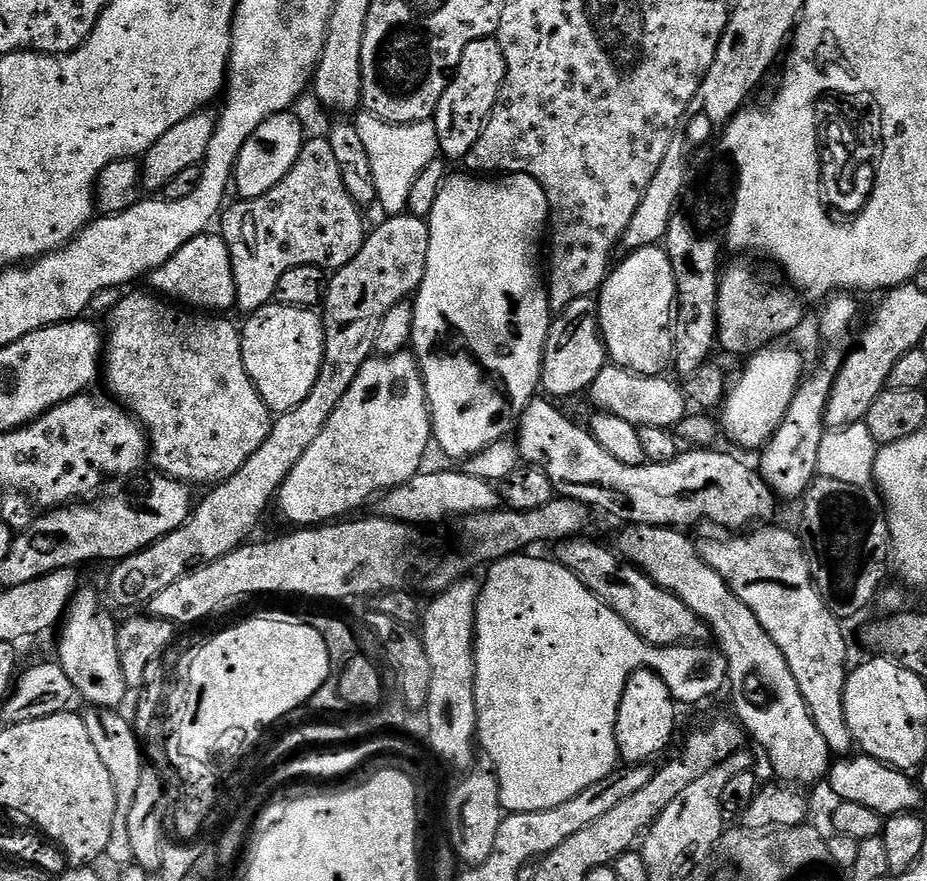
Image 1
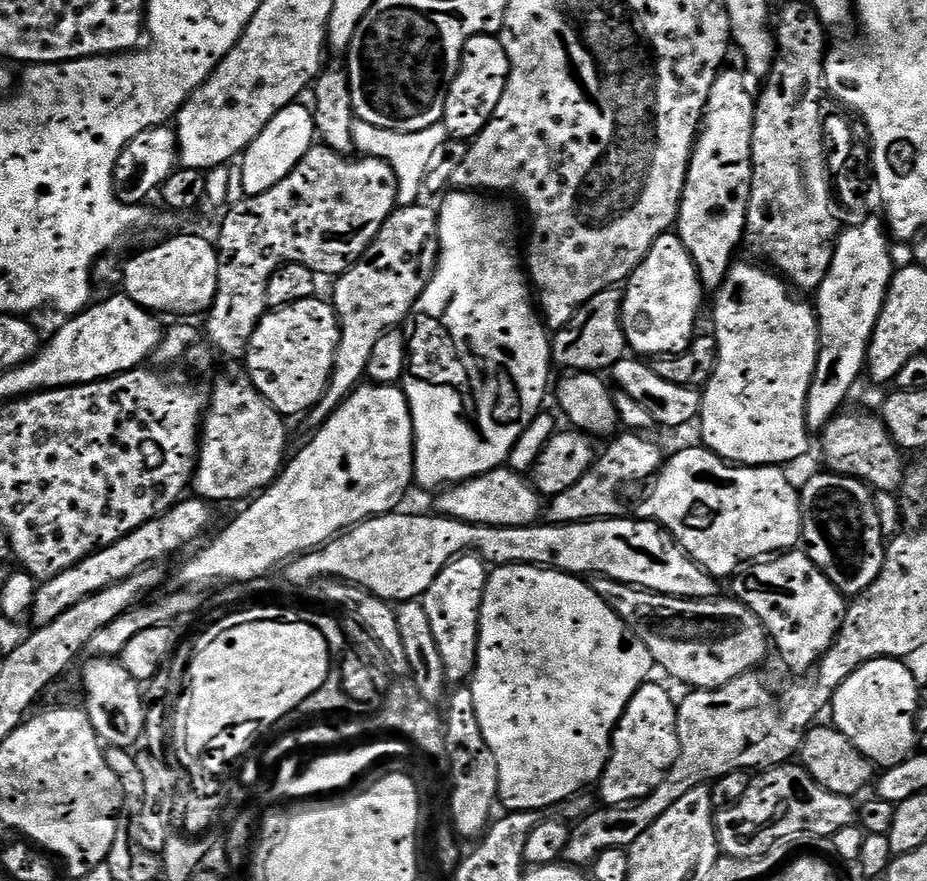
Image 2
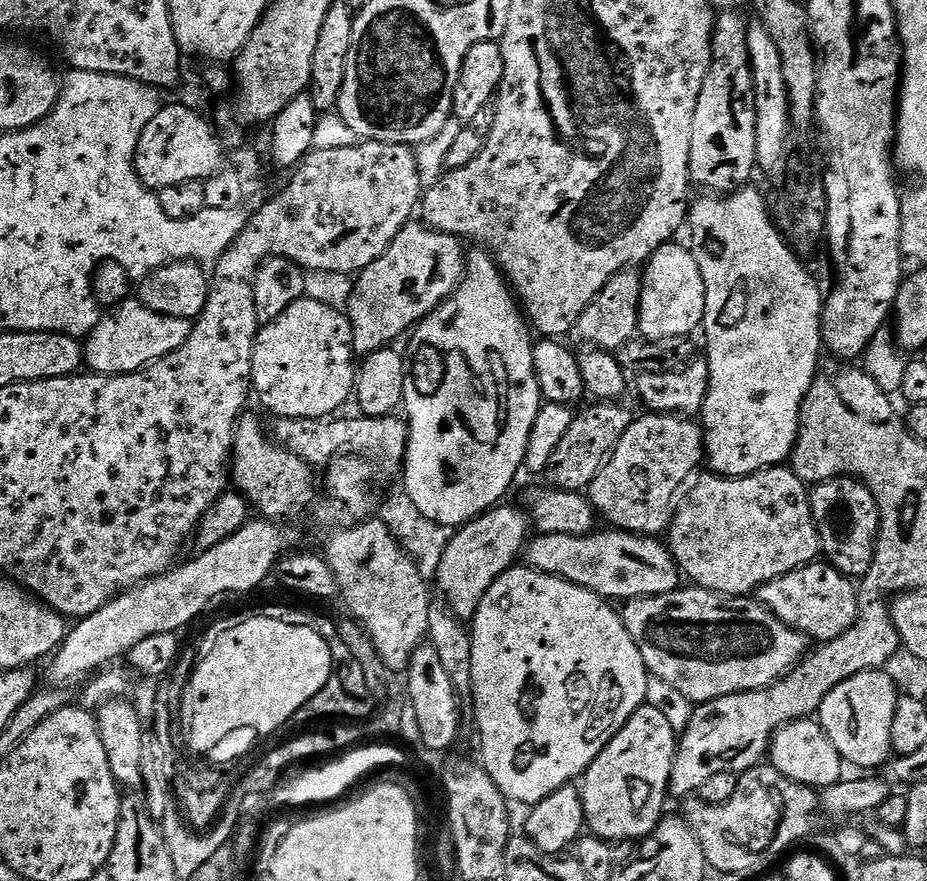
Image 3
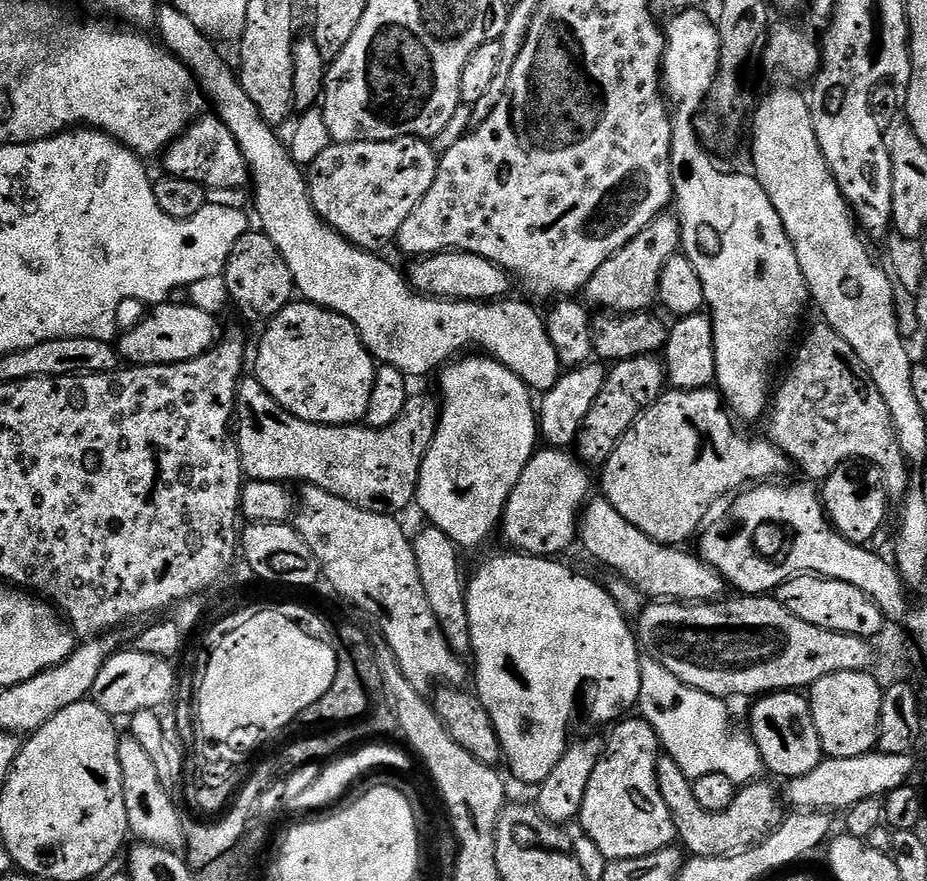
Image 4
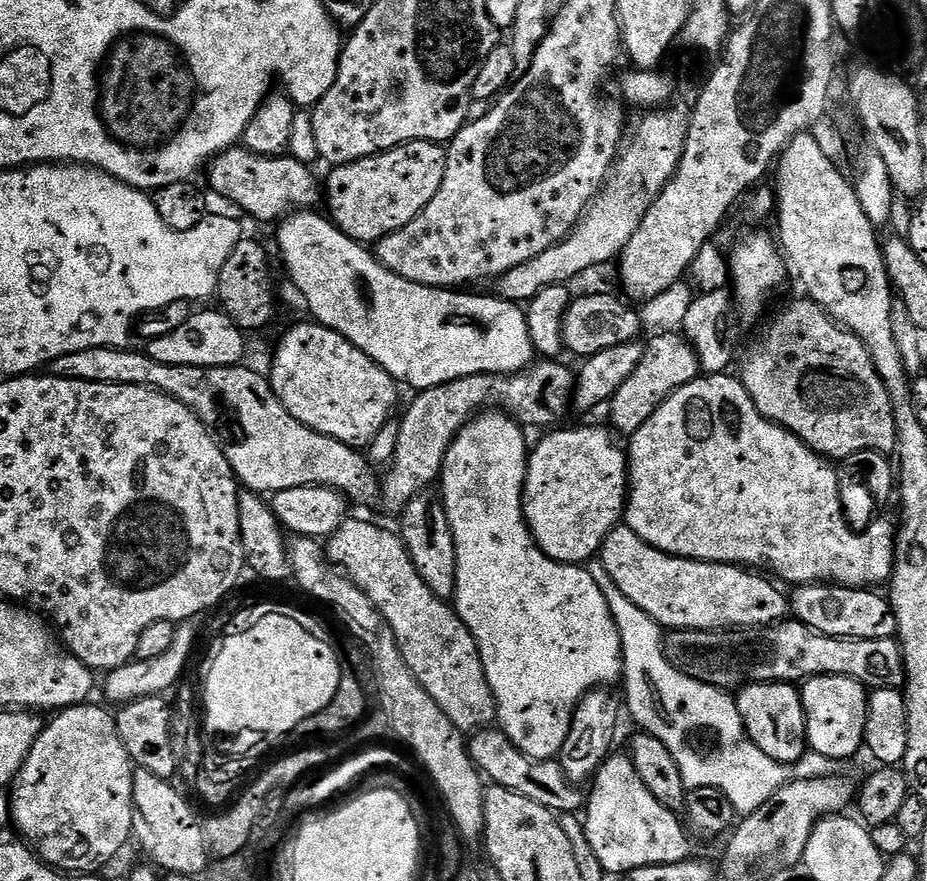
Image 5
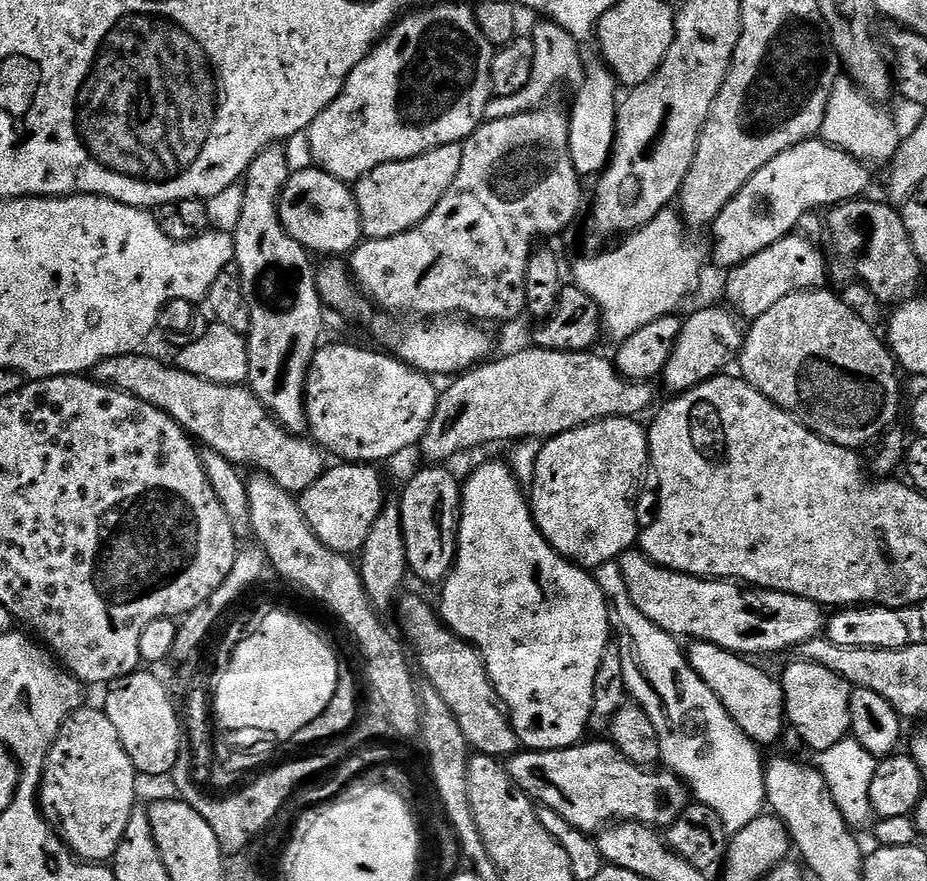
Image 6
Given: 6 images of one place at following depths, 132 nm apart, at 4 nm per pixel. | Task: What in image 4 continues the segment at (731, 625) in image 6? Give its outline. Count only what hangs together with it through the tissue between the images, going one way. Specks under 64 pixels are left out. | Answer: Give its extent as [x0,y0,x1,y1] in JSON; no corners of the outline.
[578,498,726,602]

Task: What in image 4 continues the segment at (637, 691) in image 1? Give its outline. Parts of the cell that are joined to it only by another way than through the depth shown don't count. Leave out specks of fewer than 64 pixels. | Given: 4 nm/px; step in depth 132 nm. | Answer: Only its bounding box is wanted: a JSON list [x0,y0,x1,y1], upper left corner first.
[578,718,676,860]

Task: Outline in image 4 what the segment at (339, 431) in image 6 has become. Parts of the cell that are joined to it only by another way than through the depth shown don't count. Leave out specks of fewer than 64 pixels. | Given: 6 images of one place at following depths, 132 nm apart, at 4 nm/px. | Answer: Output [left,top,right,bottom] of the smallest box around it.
[254,302,378,426]

